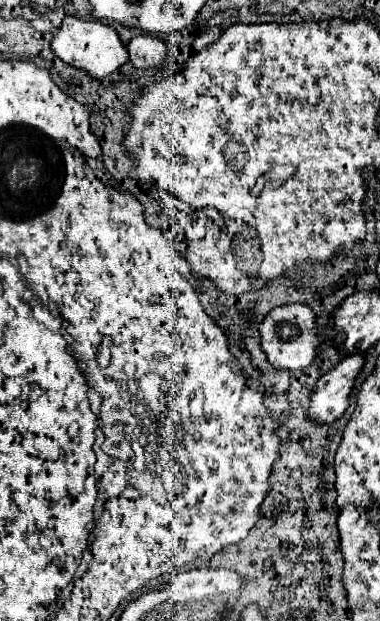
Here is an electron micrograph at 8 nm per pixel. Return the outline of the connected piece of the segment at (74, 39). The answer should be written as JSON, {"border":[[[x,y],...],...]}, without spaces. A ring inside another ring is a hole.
{"border":[[[66,18],[58,30],[58,34],[52,38],[52,50],[58,58],[62,58],[66,64],[84,70],[90,78],[104,78],[122,64],[128,62],[126,48],[120,42],[116,30],[112,26],[100,24],[100,22],[88,22],[78,18]]]}

